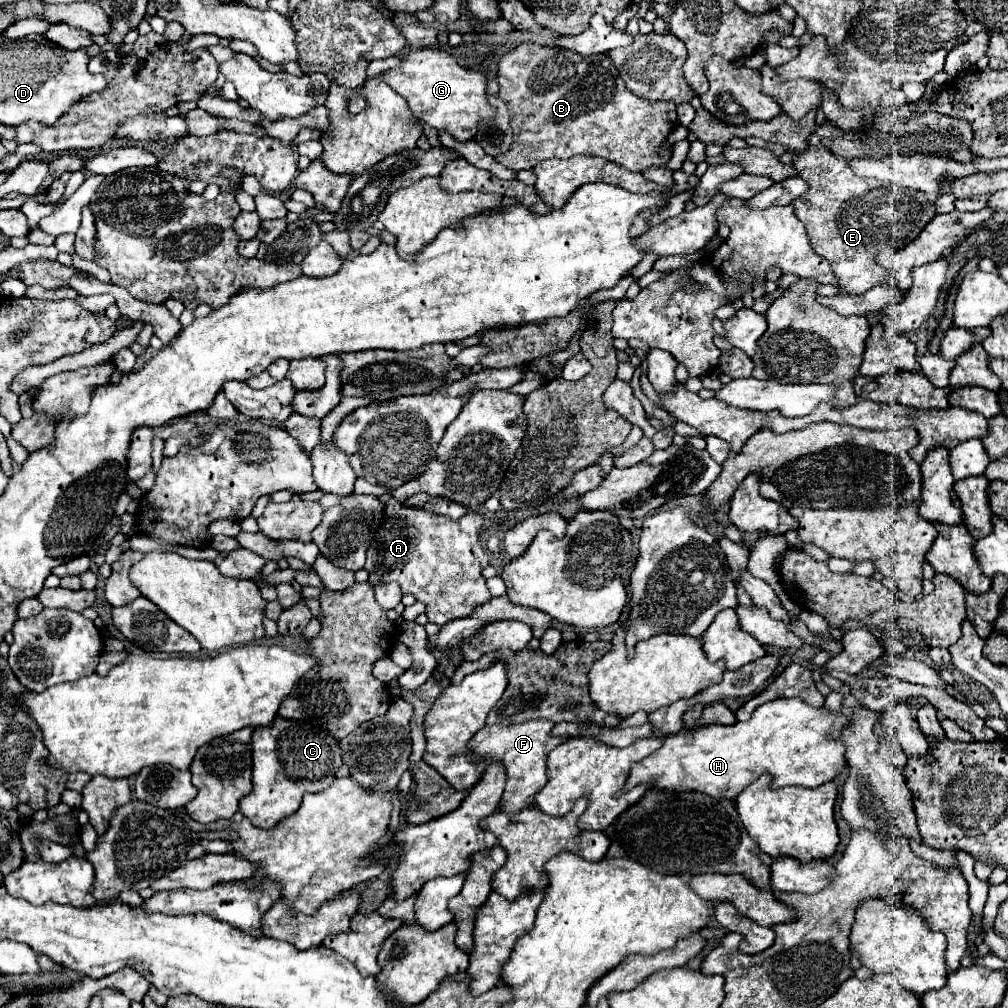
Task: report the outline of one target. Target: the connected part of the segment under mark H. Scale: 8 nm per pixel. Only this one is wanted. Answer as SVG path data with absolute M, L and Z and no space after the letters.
M776 698L756 708L748 722L732 726L710 724L692 732L668 734L658 752L634 764L626 788L652 780L662 790L700 790L714 798L736 798L762 772L770 772L774 786L818 788L834 780L846 768L846 744L842 732L850 726L850 712L832 712L826 706L810 706L800 698Z

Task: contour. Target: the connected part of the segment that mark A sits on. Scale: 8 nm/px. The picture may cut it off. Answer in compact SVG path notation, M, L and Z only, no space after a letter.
M390 498L368 548L368 582L374 586L396 580L402 592L410 592L416 600L426 604L428 620L438 626L444 626L454 618L470 616L476 606L486 604L486 600L492 598L486 580L482 578L482 570L490 564L490 554L480 544L482 524L484 514L478 512L468 512L462 518L452 520Z

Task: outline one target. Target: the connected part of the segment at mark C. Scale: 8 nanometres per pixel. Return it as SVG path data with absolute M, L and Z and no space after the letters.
M276 716L270 728L254 730L252 760L254 788L250 796L240 800L238 808L258 828L270 830L282 818L296 812L304 794L322 792L334 782L336 770L342 766L342 748L338 738L322 728L314 728L302 720L286 720Z

